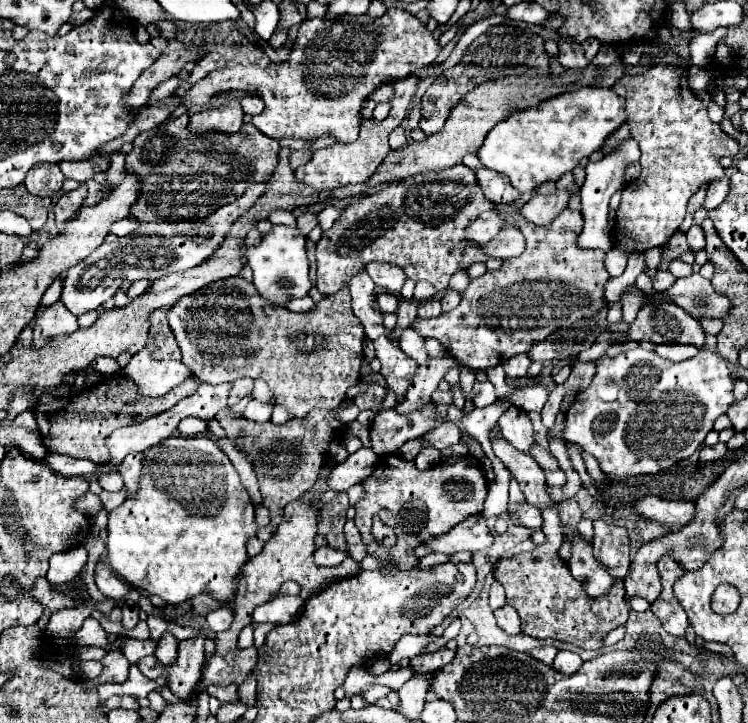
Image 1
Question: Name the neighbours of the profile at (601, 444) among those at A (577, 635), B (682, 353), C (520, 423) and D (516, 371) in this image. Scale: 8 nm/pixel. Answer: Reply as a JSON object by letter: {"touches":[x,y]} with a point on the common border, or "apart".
{"A":{"touches":[562,426]},"B":{"touches":[676,361]},"C":"apart","D":"apart"}

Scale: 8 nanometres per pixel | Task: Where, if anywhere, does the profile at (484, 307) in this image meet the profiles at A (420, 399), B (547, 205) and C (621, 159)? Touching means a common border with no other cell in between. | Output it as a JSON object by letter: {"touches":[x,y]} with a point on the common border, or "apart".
{"A":{"touches":[452,357]},"B":{"touches":[541,224]},"C":{"touches":[577,236]}}

